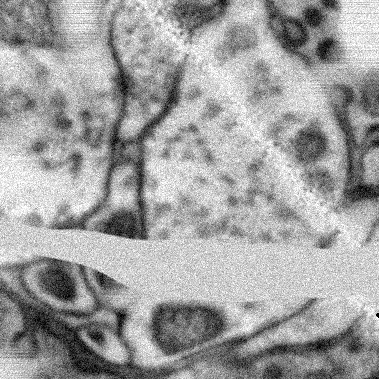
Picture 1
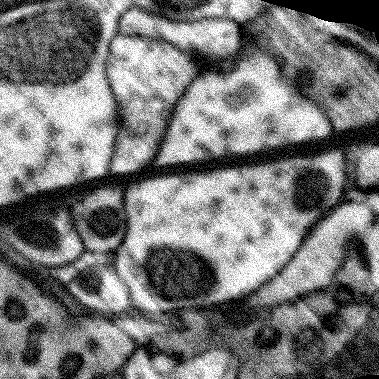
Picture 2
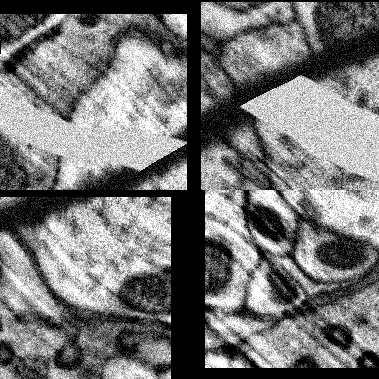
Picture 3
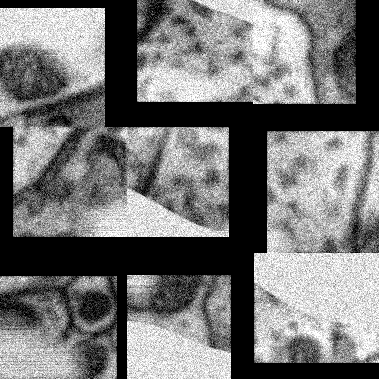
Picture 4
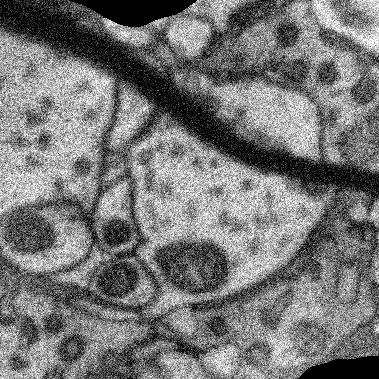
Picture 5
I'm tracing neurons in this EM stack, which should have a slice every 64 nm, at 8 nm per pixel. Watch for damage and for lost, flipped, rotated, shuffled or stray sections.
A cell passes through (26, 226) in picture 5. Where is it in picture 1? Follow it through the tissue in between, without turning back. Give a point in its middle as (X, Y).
(62, 285)

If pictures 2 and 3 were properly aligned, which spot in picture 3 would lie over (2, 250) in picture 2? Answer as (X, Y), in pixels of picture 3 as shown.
(368, 273)

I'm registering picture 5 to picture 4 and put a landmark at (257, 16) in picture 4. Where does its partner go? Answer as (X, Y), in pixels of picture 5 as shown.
(265, 97)

